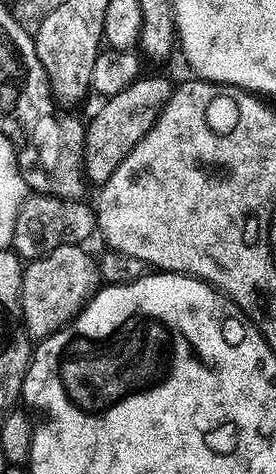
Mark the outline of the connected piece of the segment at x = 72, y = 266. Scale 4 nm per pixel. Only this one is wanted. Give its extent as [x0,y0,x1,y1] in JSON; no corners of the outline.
[19,244,100,341]

